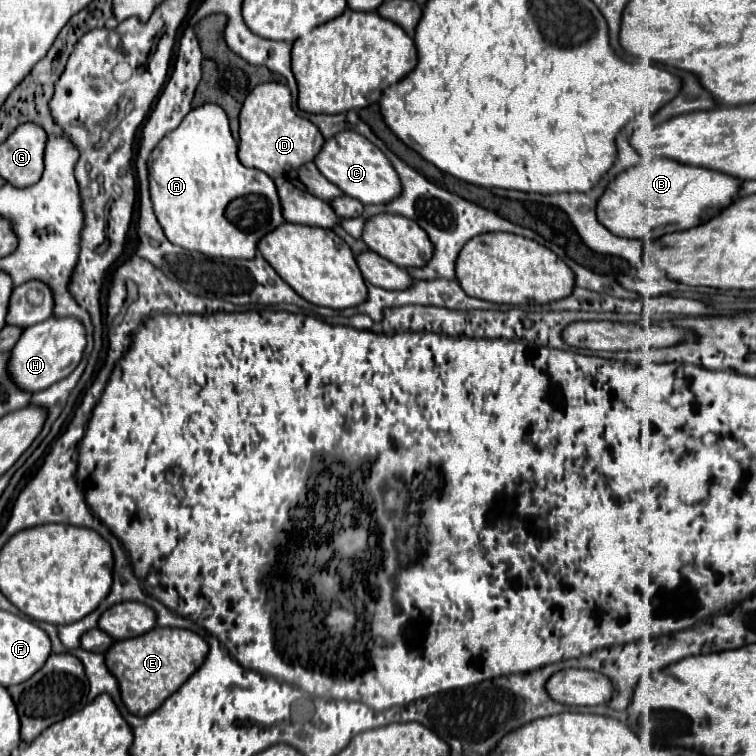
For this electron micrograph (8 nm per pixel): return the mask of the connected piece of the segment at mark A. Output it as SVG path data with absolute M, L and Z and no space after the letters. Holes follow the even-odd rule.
M218 104L194 108L178 128L156 144L148 158L148 184L154 214L168 240L206 256L254 258L256 242L282 224L274 182L238 160L228 116ZM230 202L232 216L226 216Z

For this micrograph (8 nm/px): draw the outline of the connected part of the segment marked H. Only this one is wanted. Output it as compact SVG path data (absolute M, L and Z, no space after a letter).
M48 318L40 324L34 324L20 334L20 340L10 350L10 380L14 380L14 384L24 392L40 392L44 388L50 388L54 382L66 378L78 366L84 348L84 326L76 318Z

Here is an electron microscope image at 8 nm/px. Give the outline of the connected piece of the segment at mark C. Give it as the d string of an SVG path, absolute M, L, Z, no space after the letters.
M344 130L328 138L320 154L314 158L314 164L326 180L362 204L386 204L400 194L400 178L396 176L396 170L388 158L362 134L356 134L352 130Z

